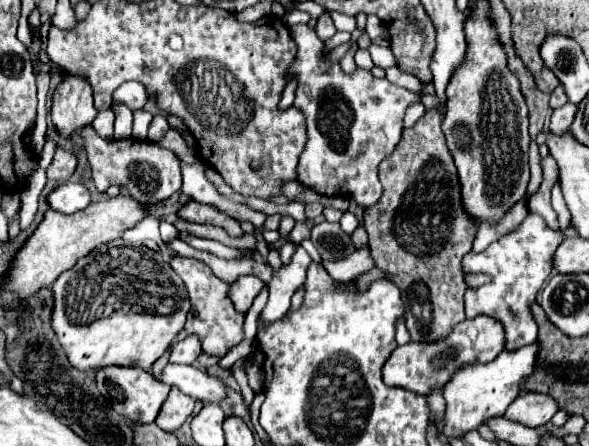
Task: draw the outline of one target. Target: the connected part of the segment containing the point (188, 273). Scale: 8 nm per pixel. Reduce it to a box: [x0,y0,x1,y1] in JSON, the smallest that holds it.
[171,255,245,357]

